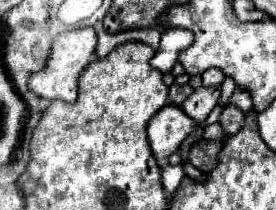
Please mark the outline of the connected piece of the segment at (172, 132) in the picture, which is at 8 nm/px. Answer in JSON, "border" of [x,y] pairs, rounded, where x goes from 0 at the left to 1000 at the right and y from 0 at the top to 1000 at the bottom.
{"border":[[[591,505],[533,590],[533,667],[576,781],[591,781],[707,610],[707,581],[641,505]]]}

